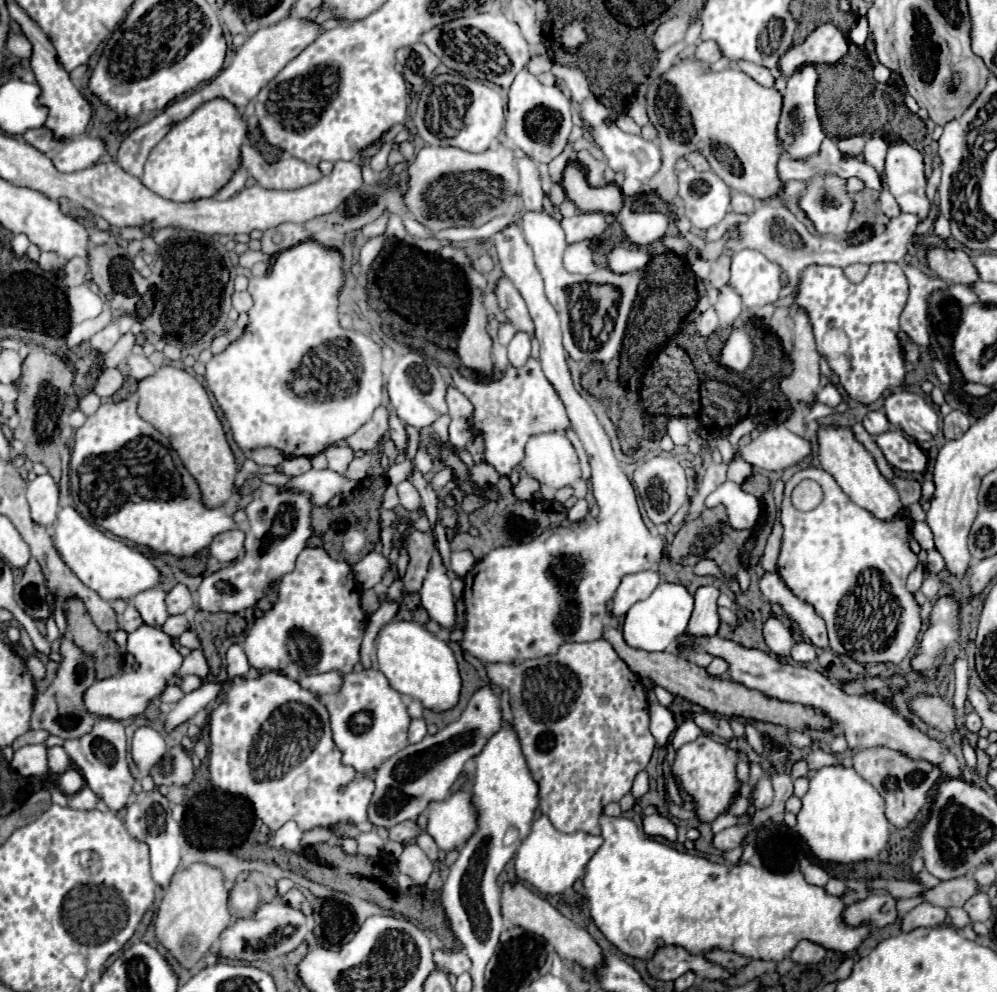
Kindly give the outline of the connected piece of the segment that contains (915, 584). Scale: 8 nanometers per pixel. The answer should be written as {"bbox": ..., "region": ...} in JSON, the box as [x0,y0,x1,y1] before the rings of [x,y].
{"bbox":[906,566,924,592],"region":[[[916,566],[916,568],[910,572],[908,580],[906,580],[906,586],[908,586],[908,590],[910,590],[910,592],[916,592],[916,590],[920,588],[922,580],[924,580],[924,568],[922,568],[922,566]]]}

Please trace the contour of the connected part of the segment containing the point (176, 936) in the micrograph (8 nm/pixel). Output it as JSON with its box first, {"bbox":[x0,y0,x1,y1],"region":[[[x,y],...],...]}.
{"bbox":[154,864,228,970],"region":[[[192,864],[190,868],[172,876],[160,902],[154,930],[156,940],[178,960],[182,968],[190,970],[206,956],[218,936],[228,928],[228,924],[228,892],[224,888],[222,872],[206,864]]]}

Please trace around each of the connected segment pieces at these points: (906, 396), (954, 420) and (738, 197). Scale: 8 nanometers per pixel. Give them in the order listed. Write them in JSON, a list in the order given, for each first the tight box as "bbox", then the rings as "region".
[{"bbox":[884,390,938,442],"region":[[[896,390],[884,400],[884,412],[894,428],[902,430],[916,442],[934,440],[938,432],[936,410],[918,394]]]},{"bbox":[944,410,970,440],"region":[[[952,410],[946,418],[944,418],[944,436],[948,440],[958,438],[960,434],[964,434],[970,428],[970,420],[964,412],[960,410]]]},{"bbox":[730,192,756,214],"region":[[[734,192],[730,206],[732,206],[732,210],[734,210],[736,214],[750,214],[750,212],[754,212],[754,208],[756,208],[754,198],[748,196],[748,194],[744,194],[744,192]]]}]

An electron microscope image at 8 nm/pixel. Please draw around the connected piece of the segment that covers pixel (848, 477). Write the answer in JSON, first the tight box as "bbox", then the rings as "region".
{"bbox":[818,426,904,520],"region":[[[824,426],[818,430],[818,458],[822,464],[822,470],[826,470],[836,484],[842,488],[842,492],[860,508],[868,510],[874,518],[880,520],[894,520],[904,504],[900,502],[898,492],[892,488],[892,484],[880,474],[874,458],[870,456],[870,452],[854,440],[854,434],[850,432],[848,426],[840,426],[840,428],[830,428]]]}

